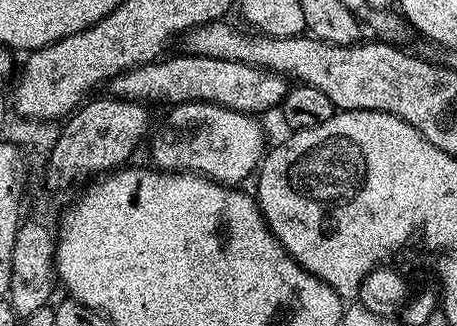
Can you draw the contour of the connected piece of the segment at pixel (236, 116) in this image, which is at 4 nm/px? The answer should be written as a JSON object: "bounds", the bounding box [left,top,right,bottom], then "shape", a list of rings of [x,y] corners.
{"bounds":[150,100,267,186],"shape":[[[193,100],[187,104],[175,104],[169,109],[162,129],[154,136],[150,144],[150,156],[153,167],[164,172],[197,172],[199,176],[207,176],[217,184],[231,186],[241,185],[257,173],[264,153],[267,151],[266,132],[257,115],[249,112],[237,112],[219,104],[209,104]]]}

